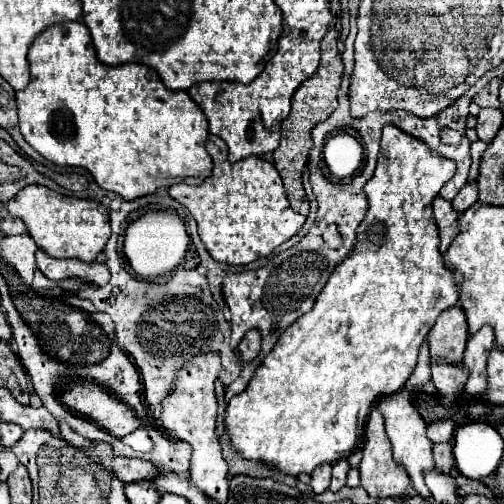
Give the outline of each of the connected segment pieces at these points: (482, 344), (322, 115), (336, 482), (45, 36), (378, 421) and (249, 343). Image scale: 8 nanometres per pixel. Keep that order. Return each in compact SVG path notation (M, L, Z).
M484 325L478 333L474 333L470 339L468 339L468 345L466 345L466 353L464 353L464 359L462 359L462 365L468 369L468 379L466 379L466 397L476 397L480 393L484 393L486 389L486 359L488 359L488 353L492 351L494 347L494 331L492 327Z
M330 29L324 39L322 39L322 59L320 59L320 65L318 65L318 71L308 79L304 81L296 93L292 95L292 109L290 109L290 115L284 119L282 123L282 141L278 145L278 149L274 151L274 165L284 181L284 187L286 187L286 193L288 193L288 201L290 201L290 207L300 213L300 215L308 215L310 211L310 205L308 205L308 199L306 199L306 193L304 193L304 187L302 187L302 171L304 171L304 165L308 161L308 153L312 149L312 137L310 137L310 131L312 127L318 123L318 121L324 121L338 105L336 101L336 93L340 89L340 81L342 81L342 71L344 71L344 65L342 65L342 57L340 57L340 51L336 49L336 31Z
M340 459L338 463L334 463L332 467L332 483L330 483L330 491L340 491L346 485L346 473L348 473L348 461Z
M68 21L62 25L52 25L48 29L44 29L32 43L30 51L28 51L28 63L30 63L30 83L26 89L16 93L16 103L18 103L18 117L20 117L20 131L24 135L24 139L48 161L52 161L54 165L62 165L62 167L82 167L86 171L92 173L94 181L98 185L102 185L108 191L114 191L118 195L122 195L124 199L138 199L142 195L150 195L156 189L162 187L172 187L174 183L190 183L190 185L198 185L204 179L210 177L212 173L212 157L206 151L206 139L208 139L208 121L204 117L204 113L200 111L200 107L190 99L190 95L186 91L170 91L164 87L164 83L160 81L160 77L156 77L154 69L148 69L140 63L124 63L124 65L104 65L98 61L96 57L96 49L92 45L88 27L82 21Z
M372 409L372 413L368 417L364 455L362 455L362 461L360 461L358 469L360 469L360 485L374 499L388 499L388 497L398 499L402 493L406 493L406 489L410 485L410 479L408 479L404 467L396 465L394 459L392 459L392 445L390 445L390 441L386 437L386 431L384 431L384 419L376 409Z
M250 329L250 331L244 335L244 339L242 339L240 345L238 345L238 353L240 353L242 361L252 361L252 359L258 355L258 351L260 351L260 341L262 341L262 337L260 337L260 333L256 333L256 329Z

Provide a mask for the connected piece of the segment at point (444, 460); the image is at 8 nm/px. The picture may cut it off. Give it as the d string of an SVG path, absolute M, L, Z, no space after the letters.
M436 443L434 445L434 461L436 461L436 467L440 467L440 473L452 475L452 471L454 471L452 443Z

